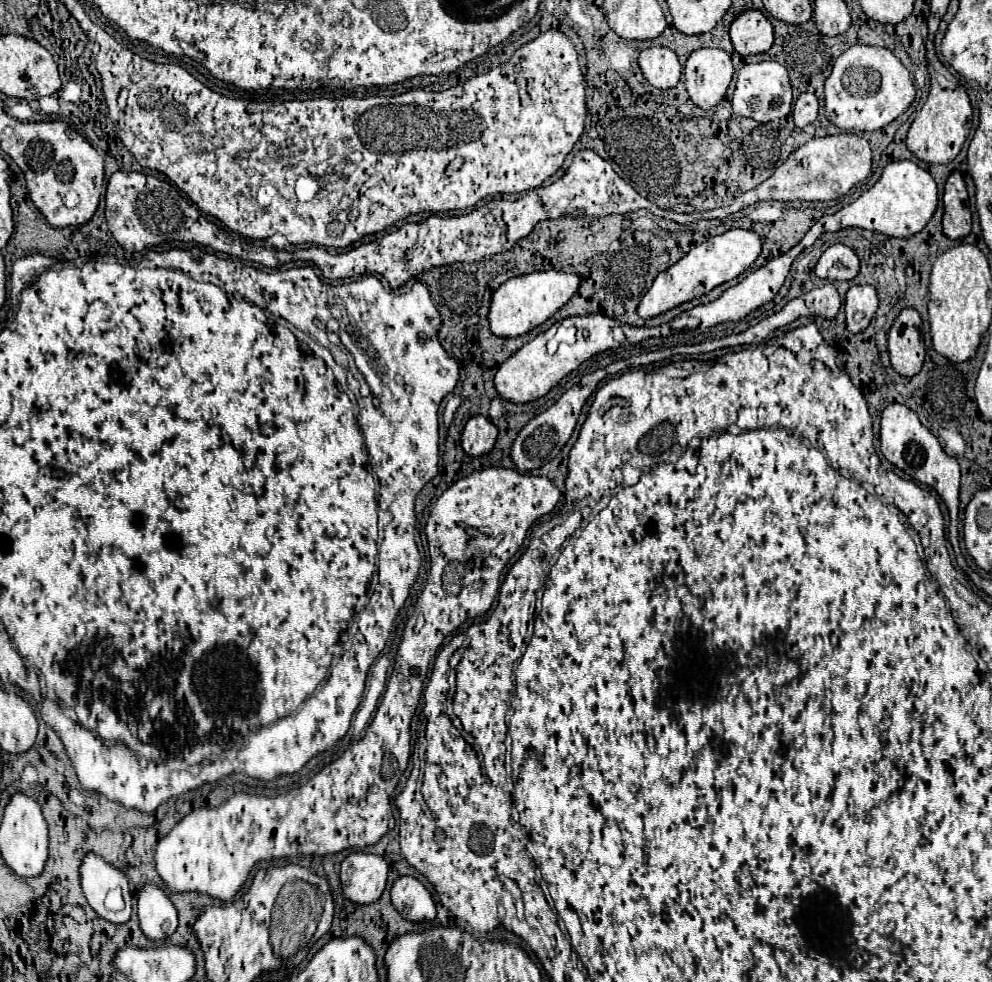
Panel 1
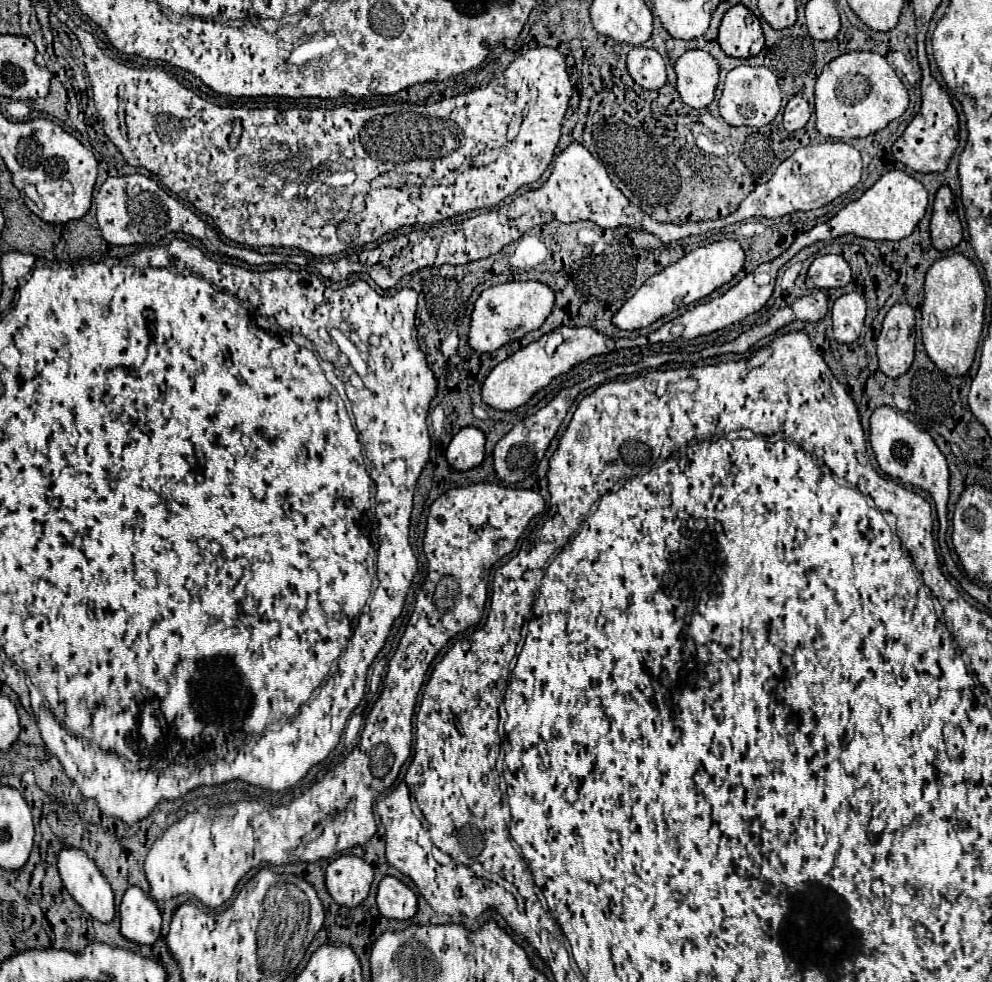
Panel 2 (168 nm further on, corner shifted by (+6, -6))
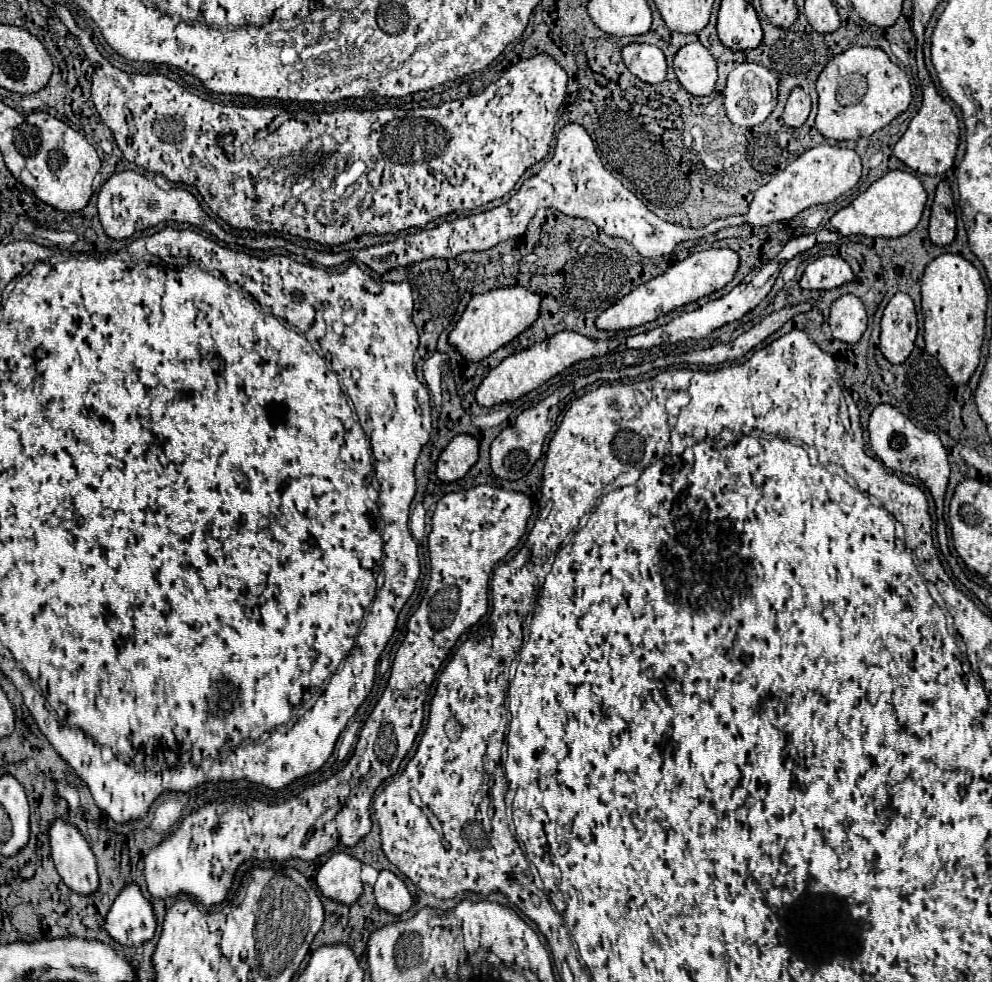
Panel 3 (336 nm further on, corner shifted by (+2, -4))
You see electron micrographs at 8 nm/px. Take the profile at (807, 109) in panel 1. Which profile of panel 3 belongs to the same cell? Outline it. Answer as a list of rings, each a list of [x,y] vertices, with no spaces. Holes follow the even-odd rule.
[[[795,87],[791,91],[787,103],[785,103],[783,121],[789,127],[801,127],[805,123],[805,119],[809,117],[809,111],[811,111],[811,99],[809,99],[809,95],[801,87]]]

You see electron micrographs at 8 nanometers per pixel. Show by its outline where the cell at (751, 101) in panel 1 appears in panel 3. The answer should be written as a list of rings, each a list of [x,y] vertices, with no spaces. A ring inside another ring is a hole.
[[[741,63],[737,65],[729,77],[725,87],[725,111],[731,123],[741,127],[753,127],[765,121],[777,105],[777,79],[775,75],[757,63]]]

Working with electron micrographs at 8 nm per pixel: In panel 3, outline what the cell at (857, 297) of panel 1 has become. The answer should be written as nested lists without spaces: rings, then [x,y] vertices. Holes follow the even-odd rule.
[[[841,295],[831,305],[829,327],[835,339],[843,343],[857,343],[867,329],[867,313],[859,297]]]

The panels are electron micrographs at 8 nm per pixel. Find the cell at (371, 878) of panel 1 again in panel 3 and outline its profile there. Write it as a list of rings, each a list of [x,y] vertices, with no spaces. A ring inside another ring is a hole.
[[[333,853],[317,871],[315,881],[323,897],[351,905],[363,891],[359,871],[361,861],[347,853]]]

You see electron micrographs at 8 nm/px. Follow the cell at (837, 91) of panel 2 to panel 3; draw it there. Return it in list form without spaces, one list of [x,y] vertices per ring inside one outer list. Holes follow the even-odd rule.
[[[855,45],[835,55],[817,79],[819,111],[815,127],[821,135],[835,141],[853,141],[869,137],[877,129],[899,117],[911,103],[911,85],[905,71],[893,63],[879,47]]]

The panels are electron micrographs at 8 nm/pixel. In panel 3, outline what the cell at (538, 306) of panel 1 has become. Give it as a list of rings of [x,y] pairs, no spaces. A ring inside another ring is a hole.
[[[501,287],[483,295],[473,295],[455,329],[449,333],[449,343],[463,355],[463,359],[477,363],[523,333],[539,317],[539,305],[539,295],[523,287]]]

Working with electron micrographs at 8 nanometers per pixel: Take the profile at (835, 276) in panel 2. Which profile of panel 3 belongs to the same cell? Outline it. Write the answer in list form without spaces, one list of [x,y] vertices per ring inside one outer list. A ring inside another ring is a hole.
[[[821,257],[813,263],[807,265],[799,285],[801,289],[811,289],[811,291],[823,291],[823,289],[833,289],[843,283],[853,281],[855,275],[851,267],[841,259],[841,257]]]

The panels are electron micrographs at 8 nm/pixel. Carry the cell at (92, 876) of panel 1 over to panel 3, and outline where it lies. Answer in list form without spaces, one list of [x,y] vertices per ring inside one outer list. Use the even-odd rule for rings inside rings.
[[[55,819],[49,825],[49,845],[55,869],[69,889],[81,895],[99,889],[95,855],[75,825]]]

